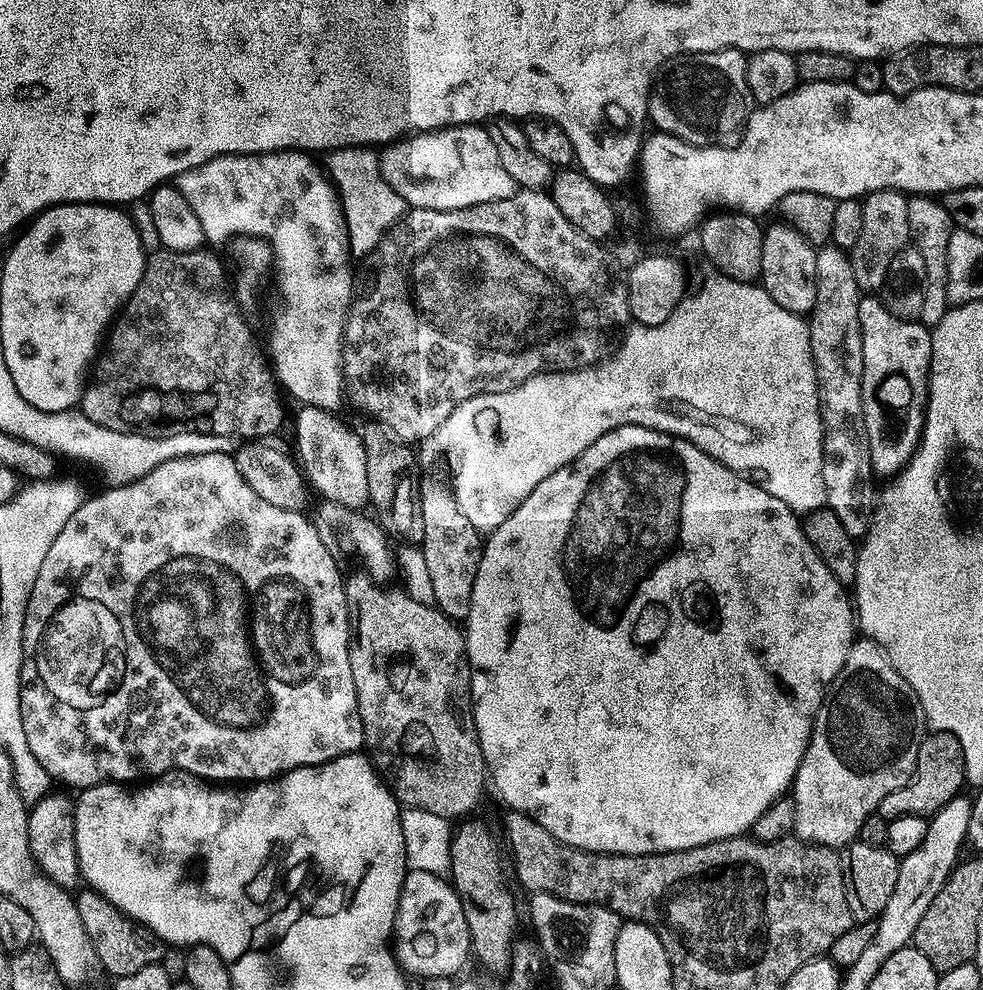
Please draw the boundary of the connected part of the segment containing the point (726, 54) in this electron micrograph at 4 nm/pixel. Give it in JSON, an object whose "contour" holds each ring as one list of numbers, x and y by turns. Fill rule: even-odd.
{"contour":[[737,48,714,50,713,52,687,52,684,56,675,56,674,59,667,60,665,64,660,65,658,75,652,85,652,92,648,95,648,120,651,127,655,131,676,136,679,140,685,140,687,144,693,144,699,148,731,148,732,145,740,141,744,125,748,123,748,117,754,108,751,90,748,89,747,84,747,64,748,56,737,50]]}

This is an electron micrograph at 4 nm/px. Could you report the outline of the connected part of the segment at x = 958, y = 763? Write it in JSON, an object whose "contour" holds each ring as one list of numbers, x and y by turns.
{"contour":[[932,732,925,735,922,746,918,750,918,762,912,775,912,781,894,790,894,794,886,794,886,798,882,798,878,812,887,821,906,814,928,818,946,802,959,795,963,789,960,787,965,787,965,784,962,746,958,746,958,740,950,734]]}

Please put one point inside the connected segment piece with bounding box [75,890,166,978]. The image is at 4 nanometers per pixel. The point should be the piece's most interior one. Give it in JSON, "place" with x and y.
{"place":[123,946]}

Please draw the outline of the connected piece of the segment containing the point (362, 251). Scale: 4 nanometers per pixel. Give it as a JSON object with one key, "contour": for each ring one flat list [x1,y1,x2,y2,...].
{"contour":[[371,147,338,148,327,153,326,175,334,185,343,213,344,227,348,236,351,255,364,256,375,253,381,238,396,221,404,217,404,199,386,182,380,169,380,152]]}

